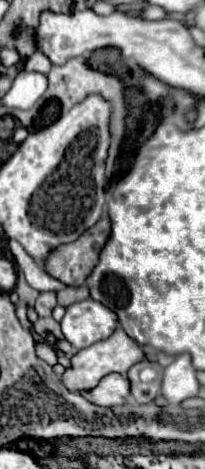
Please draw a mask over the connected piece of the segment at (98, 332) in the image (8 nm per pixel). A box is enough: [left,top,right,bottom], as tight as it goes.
[61,298,117,350]

